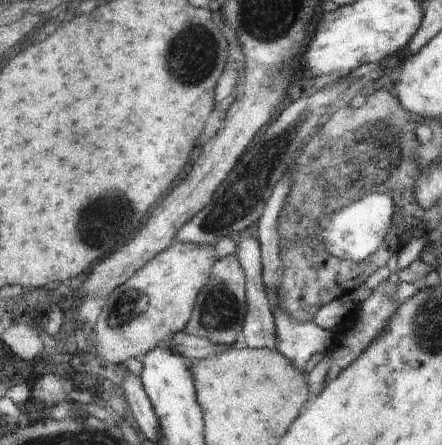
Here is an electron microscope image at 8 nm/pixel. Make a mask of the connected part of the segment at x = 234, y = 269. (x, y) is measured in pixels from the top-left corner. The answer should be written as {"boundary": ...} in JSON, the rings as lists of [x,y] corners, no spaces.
{"boundary":[[[235,255],[218,258],[210,268],[210,275],[205,286],[197,293],[190,319],[187,321],[183,330],[187,334],[202,336],[220,345],[232,346],[235,338],[241,334],[246,315],[246,298],[246,278],[238,258]]]}

